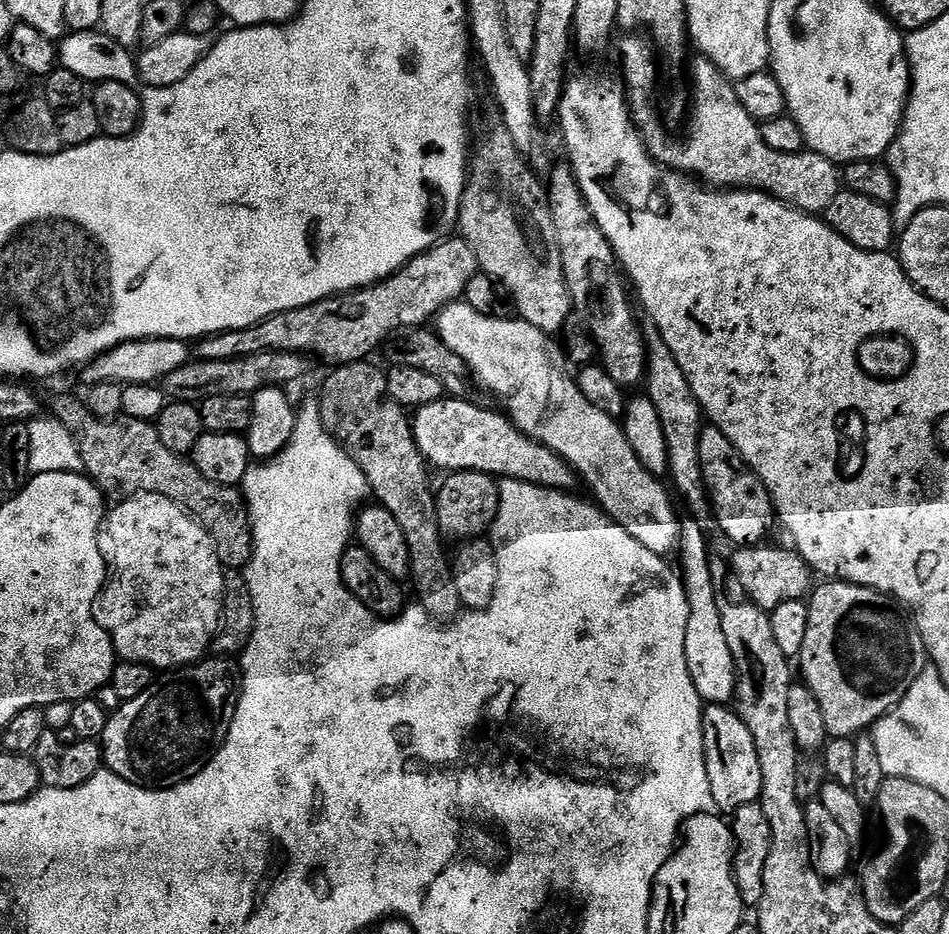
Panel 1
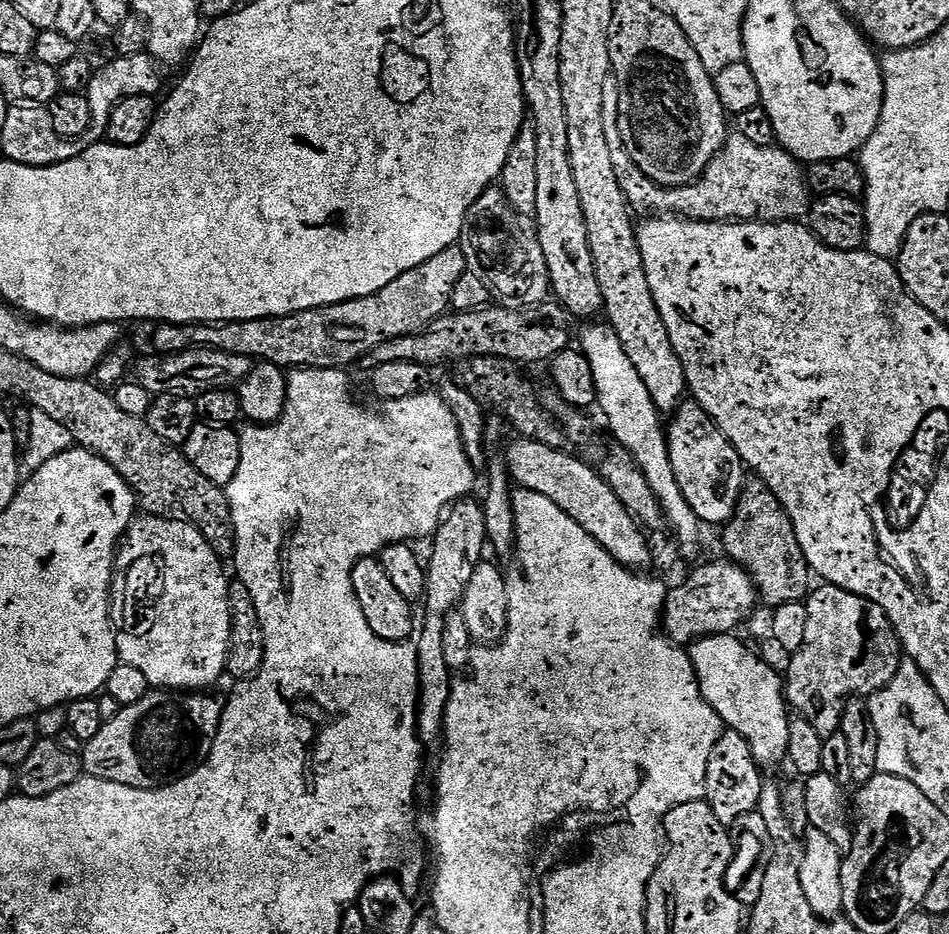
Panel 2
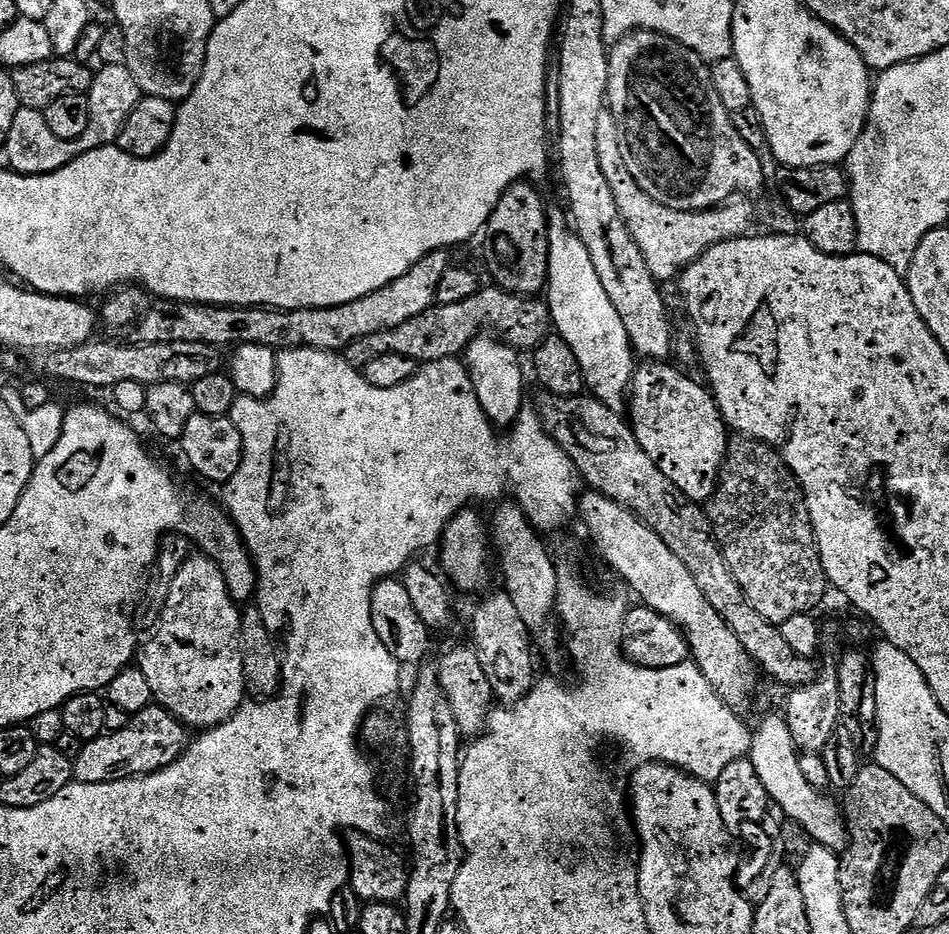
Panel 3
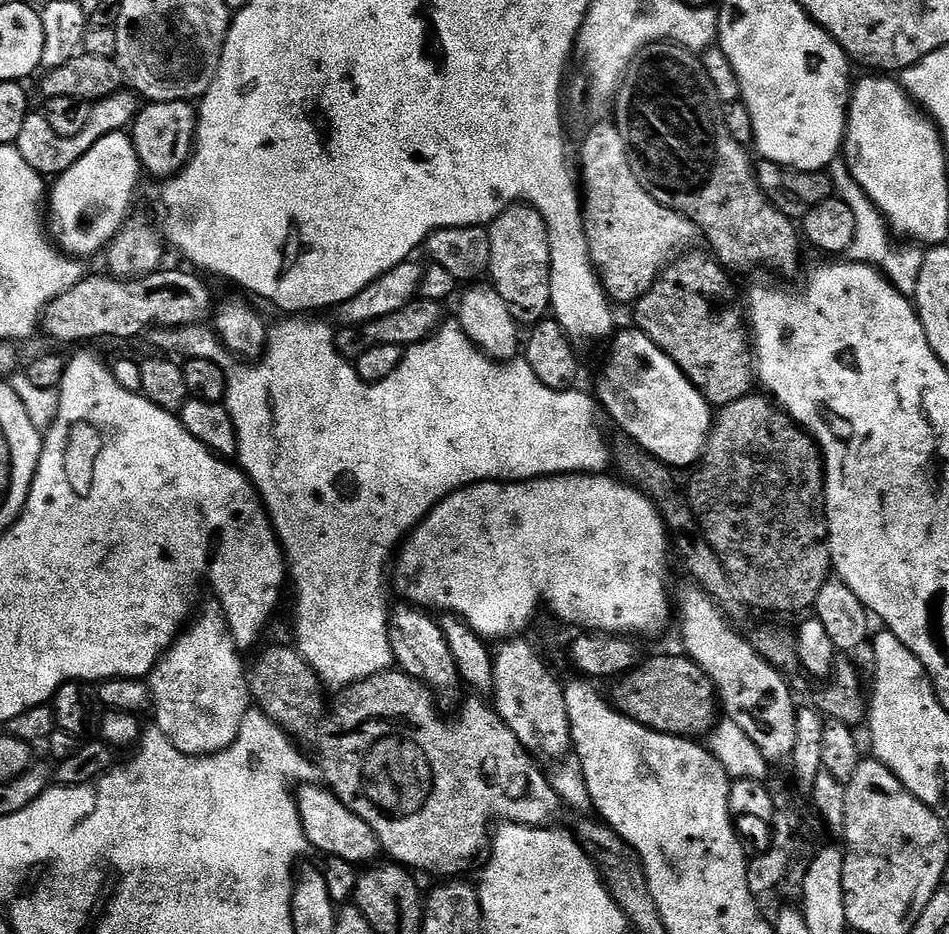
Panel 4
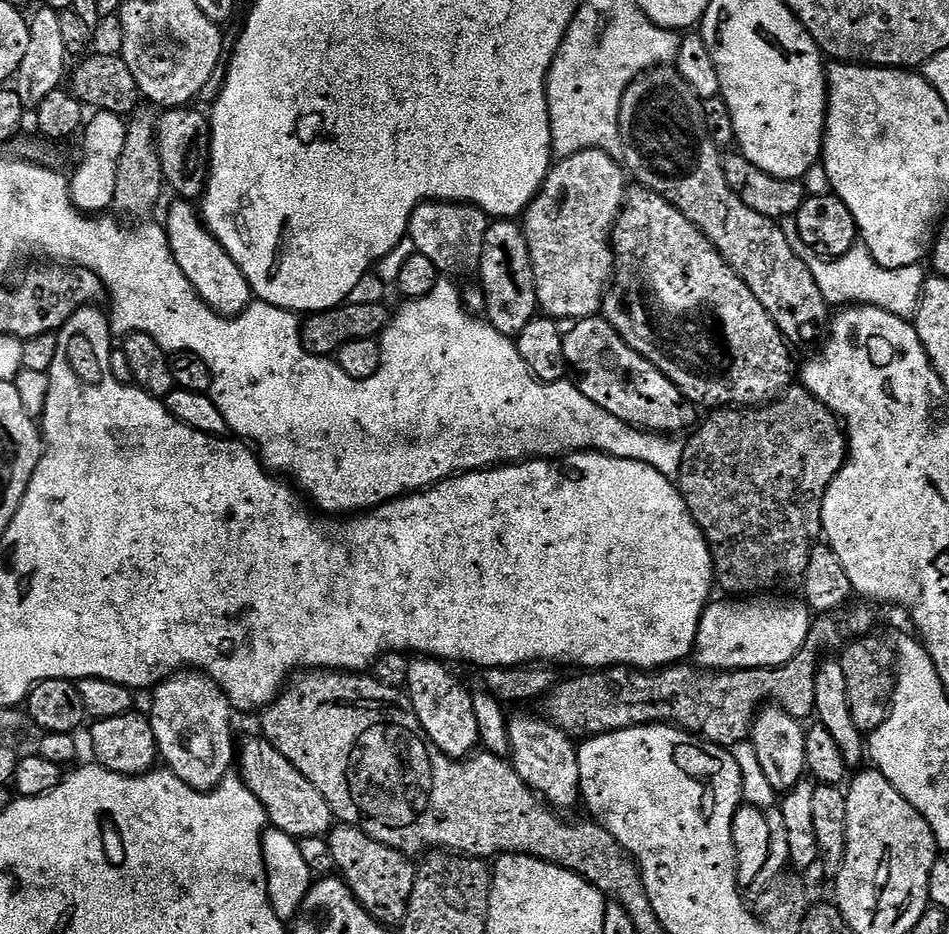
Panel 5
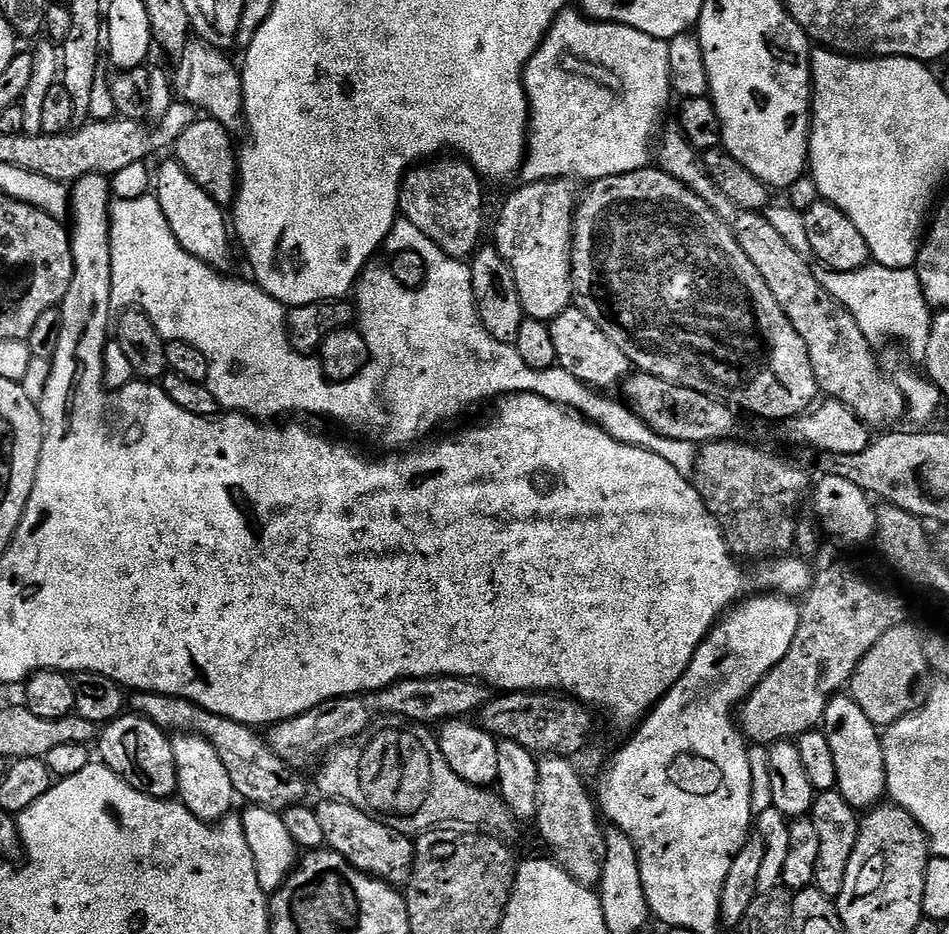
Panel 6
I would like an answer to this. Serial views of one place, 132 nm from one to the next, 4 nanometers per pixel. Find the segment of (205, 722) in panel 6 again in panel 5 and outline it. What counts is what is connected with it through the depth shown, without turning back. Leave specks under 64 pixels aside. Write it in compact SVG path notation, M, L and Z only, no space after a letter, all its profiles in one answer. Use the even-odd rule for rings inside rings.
M248 740L238 752L238 772L244 784L255 794L268 811L268 819L286 834L303 838L327 837L334 827L332 806L319 792L318 786L308 781L286 754L282 754L269 740Z

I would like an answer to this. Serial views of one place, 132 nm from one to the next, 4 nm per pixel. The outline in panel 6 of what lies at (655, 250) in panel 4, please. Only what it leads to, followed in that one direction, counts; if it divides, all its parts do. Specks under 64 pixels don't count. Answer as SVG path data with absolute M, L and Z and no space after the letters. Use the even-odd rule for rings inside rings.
M539 180L533 184L521 183L517 192L508 196L496 220L494 246L506 258L522 298L525 317L529 320L550 322L573 303L572 294L572 222L578 203L577 185L570 180Z

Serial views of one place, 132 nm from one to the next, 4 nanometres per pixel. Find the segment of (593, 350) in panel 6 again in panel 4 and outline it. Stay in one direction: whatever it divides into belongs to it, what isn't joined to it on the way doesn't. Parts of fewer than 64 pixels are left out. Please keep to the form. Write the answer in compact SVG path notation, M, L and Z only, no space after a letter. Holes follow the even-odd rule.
M629 326L625 332L619 332L611 337L607 345L608 357L605 358L604 369L596 380L595 395L603 411L605 408L612 415L613 422L624 431L621 433L649 456L673 470L691 469L699 464L700 454L708 441L714 419L713 405L709 404L705 396L686 378L686 374L682 374L676 363L643 330Z

